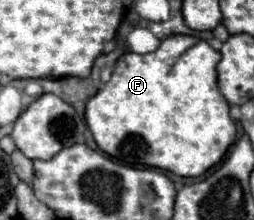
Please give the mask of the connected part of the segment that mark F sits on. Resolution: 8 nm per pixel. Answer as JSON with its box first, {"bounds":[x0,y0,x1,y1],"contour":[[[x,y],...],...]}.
{"bounds":[86,34,236,178],"contour":[[[174,34],[174,36],[168,36],[160,42],[160,46],[154,50],[154,52],[148,52],[148,54],[136,54],[136,52],[126,52],[124,56],[118,58],[116,62],[116,68],[112,72],[112,78],[106,82],[106,86],[102,90],[98,90],[88,102],[86,102],[86,124],[98,144],[98,148],[106,154],[110,154],[112,158],[116,158],[118,162],[124,162],[128,166],[150,166],[150,168],[162,168],[162,170],[168,170],[176,176],[190,176],[190,178],[196,178],[196,176],[202,176],[210,166],[218,164],[222,160],[222,156],[226,154],[228,146],[234,142],[236,138],[236,124],[234,120],[230,118],[228,114],[228,102],[224,102],[224,96],[220,94],[218,86],[216,86],[216,66],[220,62],[220,54],[208,46],[204,40],[198,40],[194,36],[186,36],[186,34]]]}

